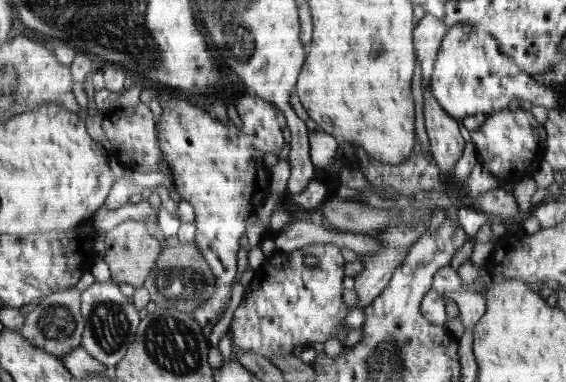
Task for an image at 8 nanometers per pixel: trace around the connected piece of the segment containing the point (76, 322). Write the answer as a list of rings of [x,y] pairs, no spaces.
[[[75,288],[56,291],[44,297],[44,300],[27,314],[27,322],[21,334],[33,345],[60,357],[68,354],[70,350],[80,347],[82,333],[84,333],[84,320],[81,316],[81,292]]]

